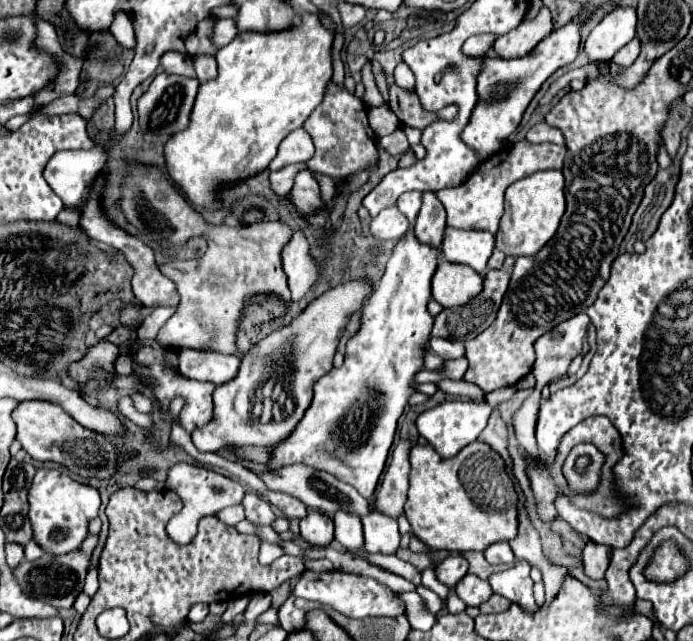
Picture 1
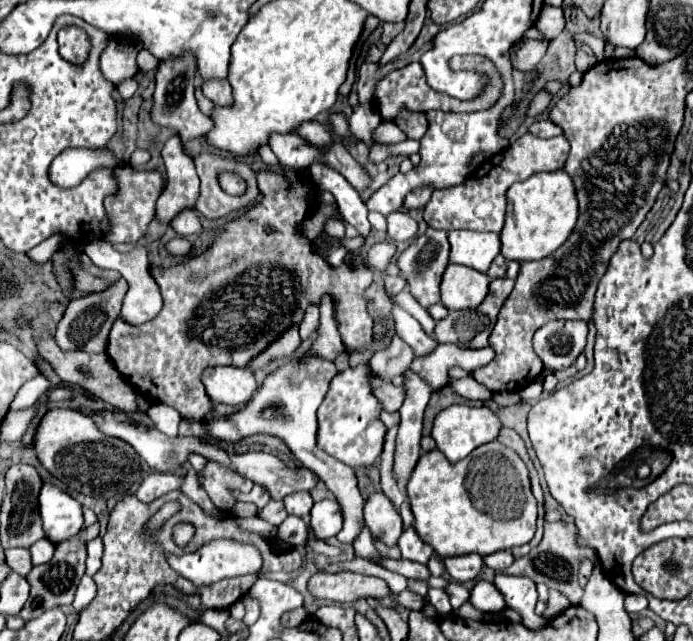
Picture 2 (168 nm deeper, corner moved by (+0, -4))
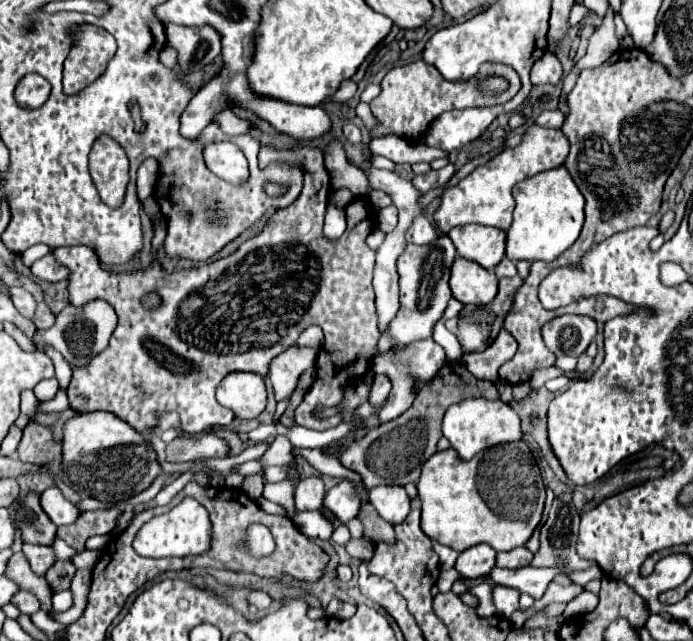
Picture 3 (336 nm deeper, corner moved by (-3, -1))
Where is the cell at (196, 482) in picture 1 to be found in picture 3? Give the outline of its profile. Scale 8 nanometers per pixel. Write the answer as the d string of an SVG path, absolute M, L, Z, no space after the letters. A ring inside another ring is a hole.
M255 475L255 477L245 477L243 481L243 491L251 497L251 499L259 499L263 493L263 477Z

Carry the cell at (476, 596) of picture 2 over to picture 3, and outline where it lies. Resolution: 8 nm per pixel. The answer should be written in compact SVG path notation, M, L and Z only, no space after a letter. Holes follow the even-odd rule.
M495 587L493 589L493 601L495 601L495 607L497 607L497 615L501 617L511 617L513 611L519 609L519 591L511 589L511 587Z

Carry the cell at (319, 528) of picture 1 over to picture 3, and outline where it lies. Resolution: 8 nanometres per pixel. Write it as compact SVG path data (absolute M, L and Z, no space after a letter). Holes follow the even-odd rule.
M343 479L333 489L329 489L327 495L325 495L325 507L341 523L347 523L347 521L355 519L359 509L361 509L361 497L359 497L359 491L357 491L355 483Z

